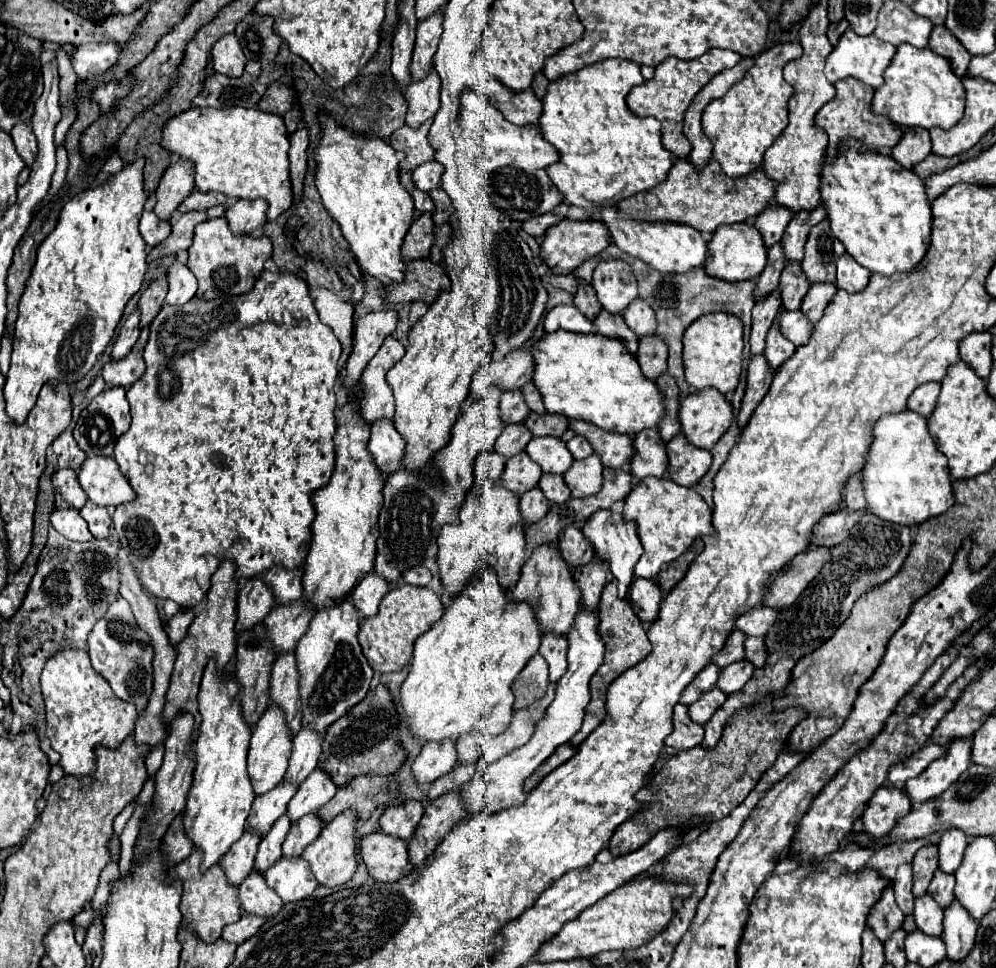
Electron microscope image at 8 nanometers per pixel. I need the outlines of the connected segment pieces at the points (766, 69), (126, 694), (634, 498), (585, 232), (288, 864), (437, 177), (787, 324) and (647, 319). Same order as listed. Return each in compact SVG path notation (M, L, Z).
M779 44L755 58L749 72L729 88L729 92L713 100L703 112L703 132L713 144L713 160L717 160L723 172L731 178L747 176L761 166L765 150L787 128L787 102L793 96L793 88L783 78L783 66L801 56L801 44Z
M117 598L113 604L109 604L105 616L97 620L89 632L89 656L93 668L111 684L113 692L121 700L133 702L137 712L143 714L153 692L153 646L149 636L135 622L133 612L123 598Z
M645 478L625 498L623 518L637 524L637 534L643 544L643 556L633 568L637 578L655 578L659 570L679 558L697 536L713 534L711 508L693 490L675 484L667 478Z
M543 214L543 216L529 218L529 220L521 222L521 228L535 238L541 238L545 234L545 238L541 242L539 256L549 266L549 270L553 274L571 274L585 260L599 256L609 246L607 228L601 222L593 222L593 220L561 220L559 224L555 224L555 222L557 222L555 214Z
M281 858L273 868L265 872L265 880L285 904L299 902L311 896L313 890L319 886L313 874L309 872L307 862L301 858Z
M435 160L421 164L417 170L413 170L411 178L413 184L421 190L421 192L429 192L433 188L437 188L441 184L441 176L443 176L443 166Z
M801 310L779 314L777 320L779 320L781 332L785 332L785 338L791 340L795 346L801 346L801 344L805 344L809 340L813 324L809 324L807 316L801 314Z
M635 298L633 304L629 304L629 308L623 312L625 324L629 324L629 328L637 334L637 338L645 338L645 336L653 336L657 322L655 322L655 314L649 308L649 304L645 304L643 300Z

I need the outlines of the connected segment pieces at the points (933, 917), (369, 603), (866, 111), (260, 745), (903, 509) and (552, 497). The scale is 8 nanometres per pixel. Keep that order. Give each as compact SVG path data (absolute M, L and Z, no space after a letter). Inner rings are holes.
M929 894L915 900L913 918L915 918L915 924L921 932L925 932L929 936L941 936L941 932L943 932L943 910L939 904L935 904L935 900Z
M369 572L369 576L365 576L353 590L351 600L357 612L361 612L361 618L371 618L377 614L379 602L387 592L389 592L389 584L375 572Z
M845 78L839 80L835 84L835 98L825 104L815 117L815 124L819 128L824 129L828 134L829 144L827 148L827 158L833 160L837 156L837 144L843 136L853 136L865 142L863 150L871 148L871 150L891 150L893 144L897 144L901 140L901 130L893 124L889 124L889 120L885 116L873 116L871 114L871 98L875 94L873 88L869 88L867 84L863 84L857 78Z
M267 708L267 712L261 716L257 722L253 734L251 734L251 744L249 744L249 756L247 756L247 772L249 780L253 784L255 796L261 796L269 790L273 790L285 776L289 752L291 752L291 734L285 724L285 716L279 708Z
M923 384L909 396L907 410L881 416L881 420L877 420L873 426L873 442L869 446L869 452L865 452L861 484L867 500L867 512L879 516L881 520L903 526L919 526L921 522L939 516L953 506L947 460L941 456L927 430L927 418L931 416L937 398L939 384Z
M543 474L539 480L539 488L545 494L545 498L549 500L549 504L565 504L571 496L569 496L569 488L565 486L565 482L561 480L561 476L551 476L551 474Z

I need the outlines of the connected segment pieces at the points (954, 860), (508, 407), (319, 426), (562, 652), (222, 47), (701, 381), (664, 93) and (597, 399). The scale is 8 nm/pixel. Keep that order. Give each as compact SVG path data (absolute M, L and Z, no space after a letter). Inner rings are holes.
M951 828L947 832L943 832L941 842L939 842L939 868L945 874L955 874L961 860L963 860L963 852L967 848L967 836L957 830Z
M519 390L515 392L505 392L499 400L499 408L501 408L501 420L503 426L507 424L519 424L525 420L525 416L529 414L527 404L523 402L523 396Z
M263 272L261 278L255 282L255 288L253 288L249 294L245 294L245 296L233 296L233 298L229 300L229 304L225 304L225 306L223 306L223 300L203 300L203 298L197 298L197 296L191 298L191 300L189 300L187 304L183 304L183 306L167 306L167 304L165 304L165 306L161 308L161 312L157 314L157 318L151 322L151 334L149 334L149 342L147 342L147 346L145 346L143 356L145 356L145 362L147 362L147 370L145 370L145 374L127 390L127 400L129 400L129 406L131 406L131 428L117 440L117 446L115 446L115 462L119 464L121 472L127 476L127 480L129 480L131 488L135 490L137 498L135 498L133 502L119 504L117 510L115 510L115 514L113 514L113 528L115 528L117 534L119 534L121 548L125 550L127 558L131 560L131 564L137 568L139 580L141 580L143 588L145 588L149 594L153 594L155 598L161 598L161 600L163 600L163 598L169 598L169 600L177 602L183 610L189 610L189 608L195 608L195 606L207 596L209 580L211 580L213 572L215 572L215 570L219 568L219 564L225 562L226 559L235 562L237 566L235 572L236 579L255 578L255 576L259 576L261 572L265 572L265 570L271 568L271 566L283 566L283 568L287 568L287 570L301 568L301 566L303 566L303 560L305 560L305 556L307 556L307 550L309 550L309 542L311 542L311 522L315 520L315 508L313 508L313 502L311 502L313 492L319 490L319 488L323 488L323 486L329 482L331 472L333 472L333 468L335 468L335 444L333 444L335 416L333 416L333 412L335 412L335 382L337 382L337 374L339 374L337 362L339 362L339 356L341 356L341 344L339 344L339 340L335 338L333 330L331 330L329 326L321 324L321 320L319 320L319 314L317 314L317 310L315 310L315 306L313 306L313 300L311 300L311 296L309 296L309 286L307 286L301 278L297 278L295 274L289 274L289 272L279 272L279 274Z
M545 634L541 638L541 648L539 654L547 660L549 664L549 682L557 684L557 680L565 674L567 670L567 640L563 636L555 634Z
M227 34L221 40L217 40L217 44L211 48L211 60L213 60L215 72L225 76L235 76L235 78L243 74L243 68L247 62L239 46L239 40L233 34Z
M717 312L697 318L683 336L683 366L689 386L717 388L721 394L729 394L737 388L741 376L741 352L743 352L743 324L739 318Z
M713 48L705 52L701 58L695 58L691 62L679 60L679 58L667 58L655 68L655 76L639 86L635 86L627 96L627 106L637 116L653 116L661 122L663 130L663 146L675 156L675 158L687 158L691 152L691 144L683 134L683 114L697 96L697 92L719 72L725 68L733 68L739 62L739 54L733 50L721 50Z
M571 304L549 310L543 324L545 332L553 334L543 334L533 342L529 352L535 362L533 384L541 392L549 414L561 414L569 420L585 420L607 432L629 436L659 424L665 414L663 394L657 392L653 380L647 380L641 374L635 356L627 352L621 340L595 334L593 322Z

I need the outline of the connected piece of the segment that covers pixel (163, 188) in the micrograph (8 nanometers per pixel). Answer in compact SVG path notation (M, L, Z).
M177 160L161 176L159 188L155 190L157 204L153 208L153 212L157 214L159 220L169 222L173 212L177 210L177 206L193 192L195 184L193 184L193 168L191 166L193 164L189 164L185 160Z

